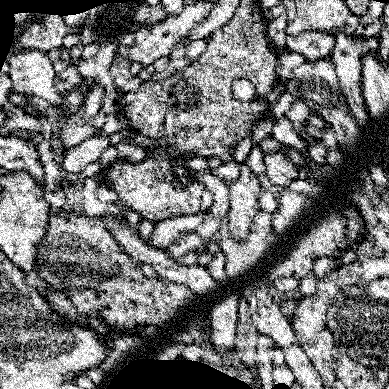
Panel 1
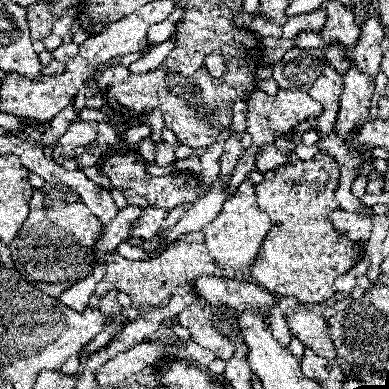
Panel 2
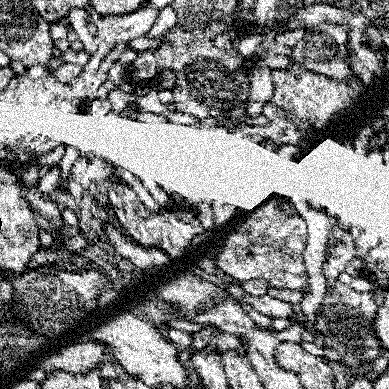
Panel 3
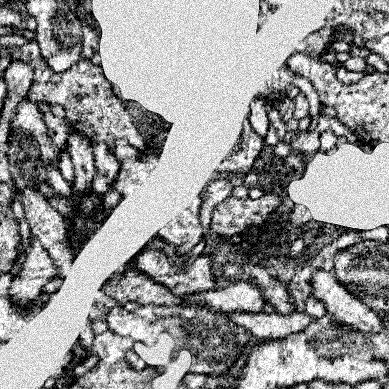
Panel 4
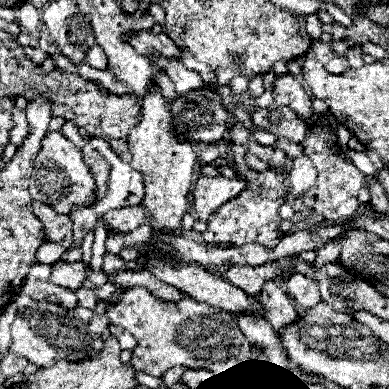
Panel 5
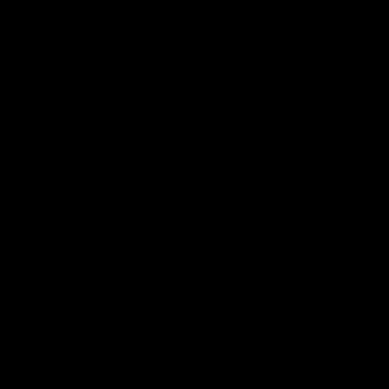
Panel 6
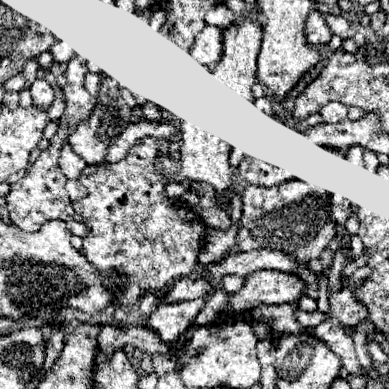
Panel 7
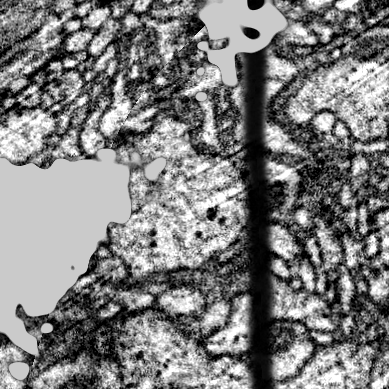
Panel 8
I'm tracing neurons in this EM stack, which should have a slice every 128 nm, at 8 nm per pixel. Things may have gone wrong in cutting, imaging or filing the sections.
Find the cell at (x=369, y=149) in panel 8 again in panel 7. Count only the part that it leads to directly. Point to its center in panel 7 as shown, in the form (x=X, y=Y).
(x=372, y=163)

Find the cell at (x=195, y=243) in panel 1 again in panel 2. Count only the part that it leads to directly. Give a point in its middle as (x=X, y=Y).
(x=147, y=228)

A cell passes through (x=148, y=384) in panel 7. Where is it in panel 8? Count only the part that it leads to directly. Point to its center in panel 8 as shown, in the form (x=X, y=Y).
(x=218, y=312)

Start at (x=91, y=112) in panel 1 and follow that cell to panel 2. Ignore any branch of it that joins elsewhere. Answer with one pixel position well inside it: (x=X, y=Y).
(x=57, y=128)

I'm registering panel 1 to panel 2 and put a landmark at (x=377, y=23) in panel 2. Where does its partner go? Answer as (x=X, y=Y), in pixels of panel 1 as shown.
(x=388, y=34)

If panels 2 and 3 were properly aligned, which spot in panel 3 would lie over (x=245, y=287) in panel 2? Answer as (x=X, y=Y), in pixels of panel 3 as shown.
(x=220, y=274)

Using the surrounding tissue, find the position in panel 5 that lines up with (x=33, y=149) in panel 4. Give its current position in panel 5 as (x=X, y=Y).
(x=50, y=165)

